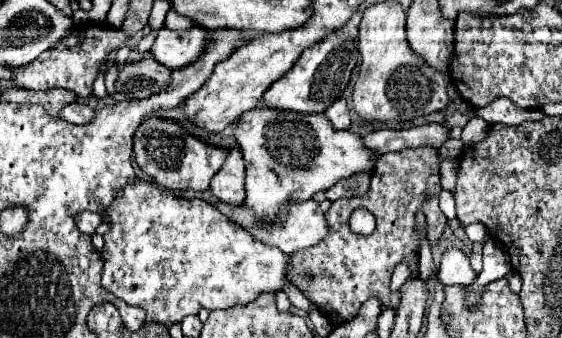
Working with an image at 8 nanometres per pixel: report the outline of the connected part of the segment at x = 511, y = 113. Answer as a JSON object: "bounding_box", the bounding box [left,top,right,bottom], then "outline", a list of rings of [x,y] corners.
{"bounding_box":[476,97,546,125],"outline":[[[500,97],[494,99],[492,103],[488,103],[486,107],[476,109],[476,115],[480,119],[484,119],[486,123],[494,125],[494,123],[504,123],[504,125],[520,125],[524,121],[540,121],[546,115],[538,109],[520,109],[518,105],[514,105],[510,99]]]}

